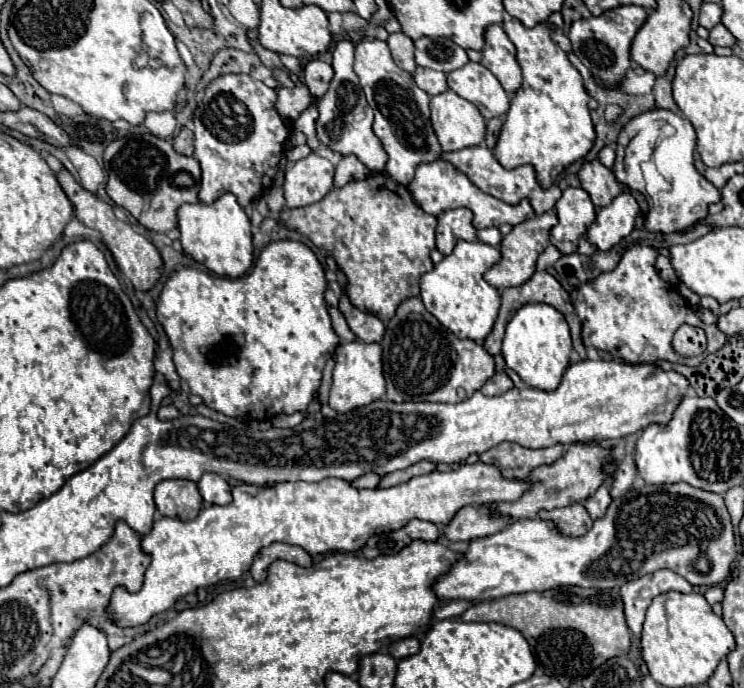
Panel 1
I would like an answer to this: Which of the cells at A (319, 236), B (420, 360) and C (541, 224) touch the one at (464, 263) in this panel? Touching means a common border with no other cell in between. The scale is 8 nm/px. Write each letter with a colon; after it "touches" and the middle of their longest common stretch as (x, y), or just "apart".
A: touches (420, 279)
B: touches (442, 325)
C: touches (489, 268)

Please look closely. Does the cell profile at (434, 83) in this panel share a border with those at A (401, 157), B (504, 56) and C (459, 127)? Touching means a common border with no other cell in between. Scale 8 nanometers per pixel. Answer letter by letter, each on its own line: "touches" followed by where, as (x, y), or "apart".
A: touches (419, 86)
B: apart
C: touches (439, 92)

